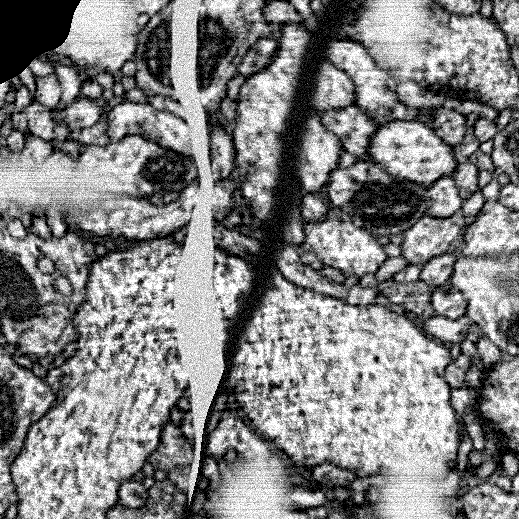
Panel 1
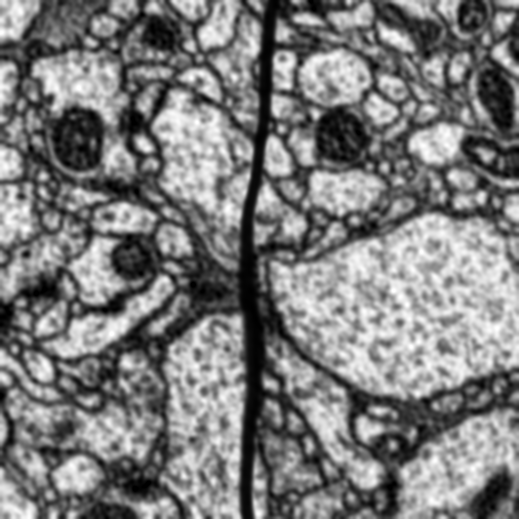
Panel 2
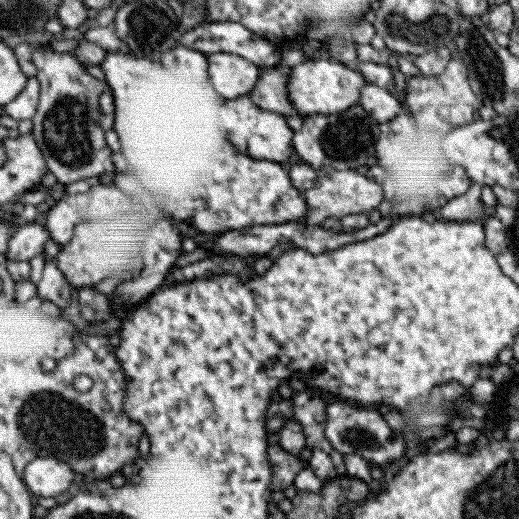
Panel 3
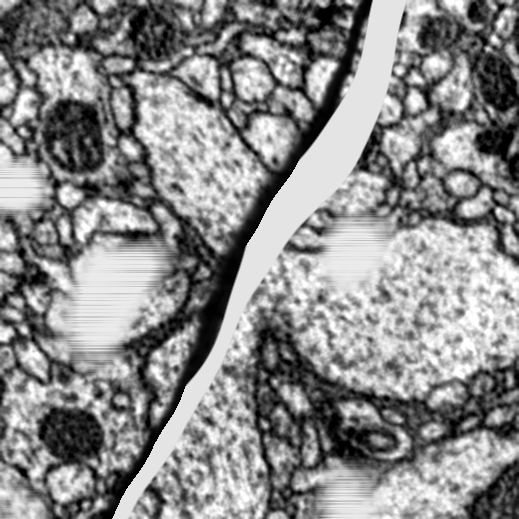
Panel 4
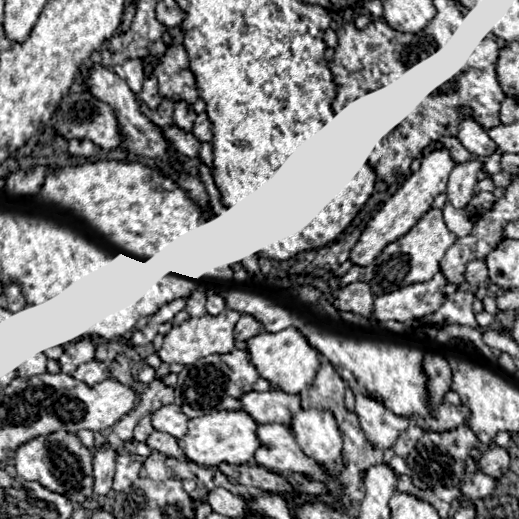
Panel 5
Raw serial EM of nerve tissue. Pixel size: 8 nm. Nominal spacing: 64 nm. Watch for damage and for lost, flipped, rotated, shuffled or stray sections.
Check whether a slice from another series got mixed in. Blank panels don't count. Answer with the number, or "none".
none

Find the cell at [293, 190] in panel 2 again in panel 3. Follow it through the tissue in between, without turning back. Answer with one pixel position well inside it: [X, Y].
[303, 176]

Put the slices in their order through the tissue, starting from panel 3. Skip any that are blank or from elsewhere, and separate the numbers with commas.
3, 1, 4, 5, 2

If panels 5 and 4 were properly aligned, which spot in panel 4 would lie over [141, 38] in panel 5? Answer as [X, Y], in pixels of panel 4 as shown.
[314, 502]

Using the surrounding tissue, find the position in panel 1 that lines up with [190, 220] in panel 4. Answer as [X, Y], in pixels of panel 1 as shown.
[243, 175]

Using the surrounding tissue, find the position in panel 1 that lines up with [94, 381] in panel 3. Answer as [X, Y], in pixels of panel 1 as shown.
[58, 268]

